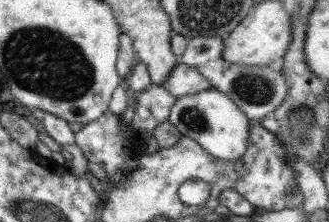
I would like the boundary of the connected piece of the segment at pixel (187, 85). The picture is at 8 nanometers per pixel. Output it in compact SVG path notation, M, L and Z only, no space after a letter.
M182 61L176 64L163 86L177 98L212 88L202 72Z

